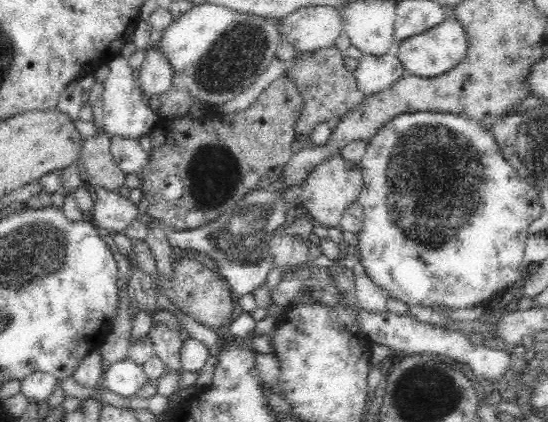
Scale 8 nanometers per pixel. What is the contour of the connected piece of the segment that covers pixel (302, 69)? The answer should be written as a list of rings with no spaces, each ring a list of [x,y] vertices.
[[[334,45],[329,48],[300,52],[289,60],[285,76],[297,88],[303,100],[296,132],[310,136],[317,124],[327,123],[331,118],[341,118],[351,108],[362,102],[364,95],[357,89],[352,72],[346,70],[345,55]]]

